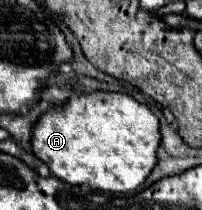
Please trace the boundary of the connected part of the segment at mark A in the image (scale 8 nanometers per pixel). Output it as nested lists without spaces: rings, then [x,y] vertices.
[[[71,92],[69,100],[61,106],[51,106],[39,120],[33,124],[33,154],[45,162],[53,176],[71,184],[71,186],[89,186],[103,192],[131,192],[139,188],[157,162],[159,148],[159,120],[153,112],[139,104],[129,94],[121,92],[91,92],[91,94],[75,94]]]

